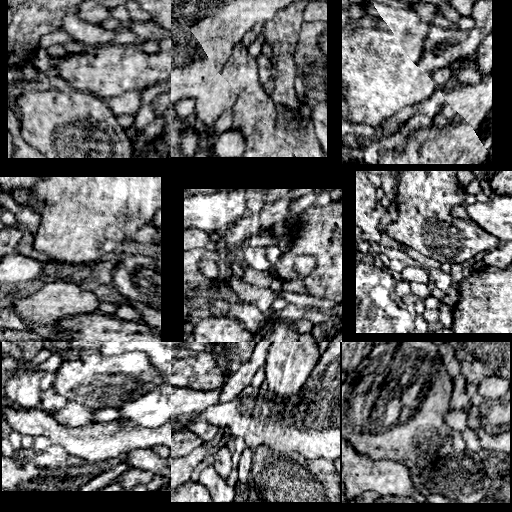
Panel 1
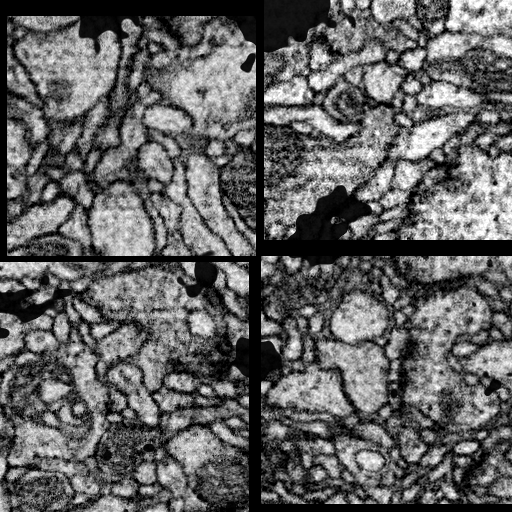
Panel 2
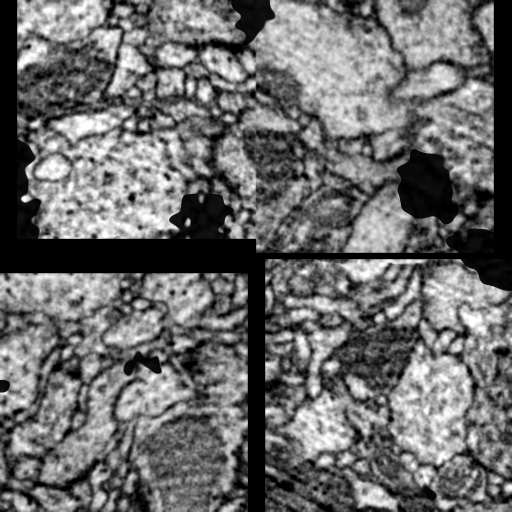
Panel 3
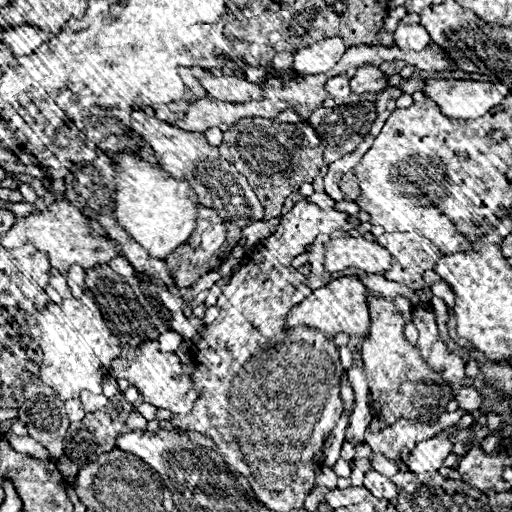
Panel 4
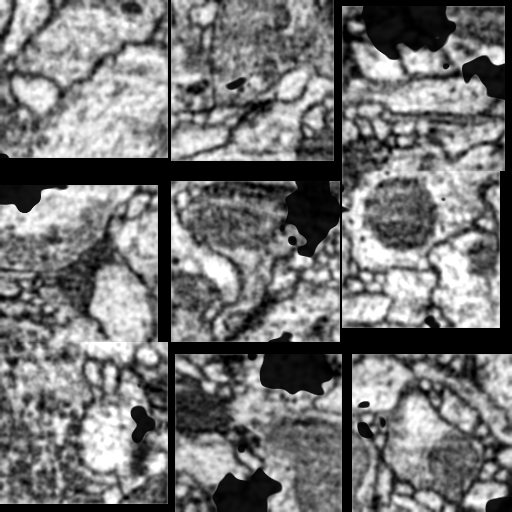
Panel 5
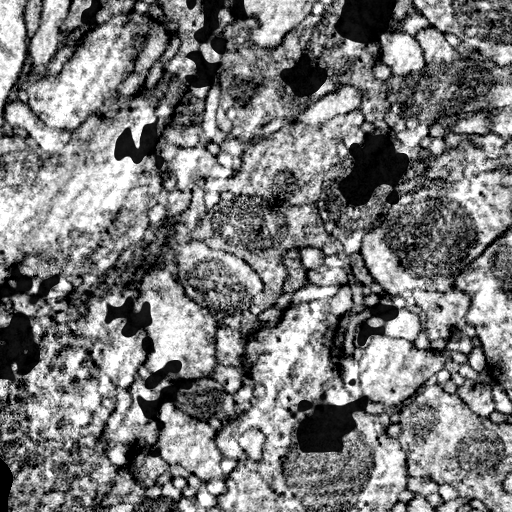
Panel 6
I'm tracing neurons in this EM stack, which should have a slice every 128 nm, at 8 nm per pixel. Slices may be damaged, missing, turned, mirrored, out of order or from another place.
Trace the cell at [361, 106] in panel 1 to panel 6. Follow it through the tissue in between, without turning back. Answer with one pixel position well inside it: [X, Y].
[113, 61]

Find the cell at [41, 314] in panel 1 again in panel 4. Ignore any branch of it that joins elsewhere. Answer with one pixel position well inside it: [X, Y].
[320, 58]

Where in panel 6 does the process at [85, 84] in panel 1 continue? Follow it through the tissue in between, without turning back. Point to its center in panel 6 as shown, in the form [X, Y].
[393, 371]

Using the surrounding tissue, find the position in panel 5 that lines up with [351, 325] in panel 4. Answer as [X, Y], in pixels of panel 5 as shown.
[378, 412]

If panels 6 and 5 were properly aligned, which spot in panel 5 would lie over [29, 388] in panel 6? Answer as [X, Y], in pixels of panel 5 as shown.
[20, 362]

